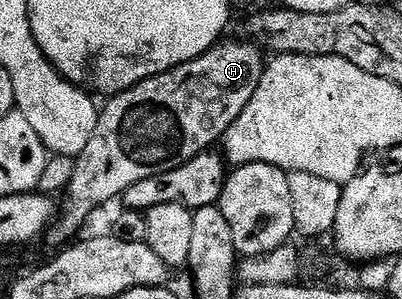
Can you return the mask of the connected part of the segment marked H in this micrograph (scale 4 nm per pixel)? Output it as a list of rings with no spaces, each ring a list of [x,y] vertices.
[[[250,41],[227,42],[220,42],[201,57],[174,67],[164,75],[146,79],[119,95],[112,95],[104,102],[107,104],[102,104],[97,129],[93,129],[89,145],[85,145],[83,152],[74,160],[75,172],[67,187],[67,204],[64,207],[62,204],[61,214],[49,231],[59,245],[74,240],[80,234],[79,226],[98,207],[105,206],[110,199],[118,200],[129,185],[137,185],[137,181],[145,181],[145,177],[157,177],[185,165],[185,161],[193,161],[193,157],[214,148],[215,142],[226,136],[237,117],[241,117],[245,105],[253,101],[253,93],[257,93],[265,66],[264,52],[256,44]]]

